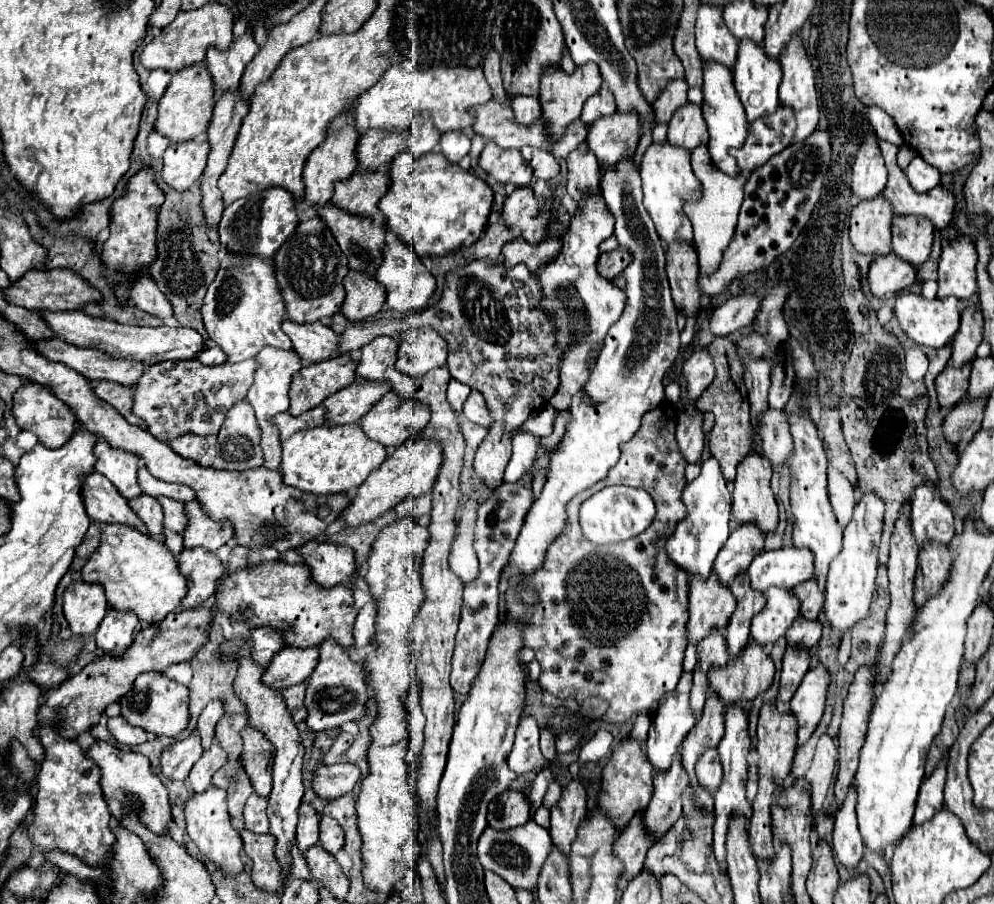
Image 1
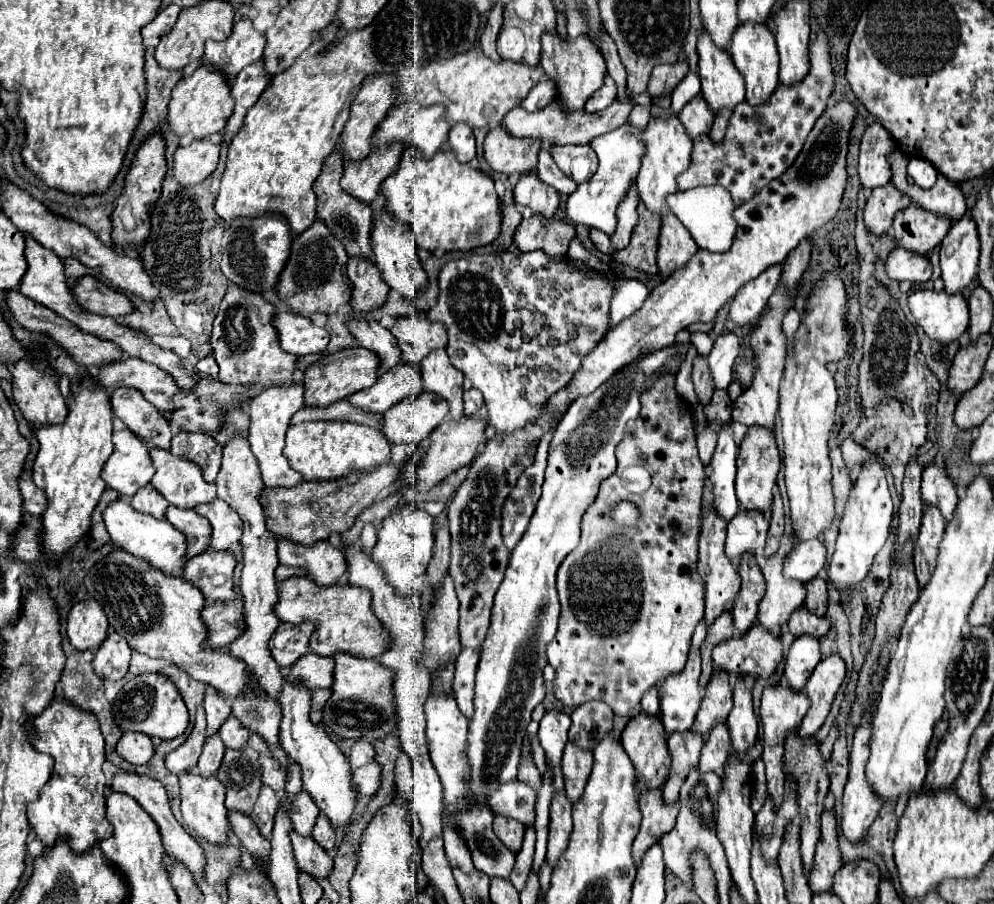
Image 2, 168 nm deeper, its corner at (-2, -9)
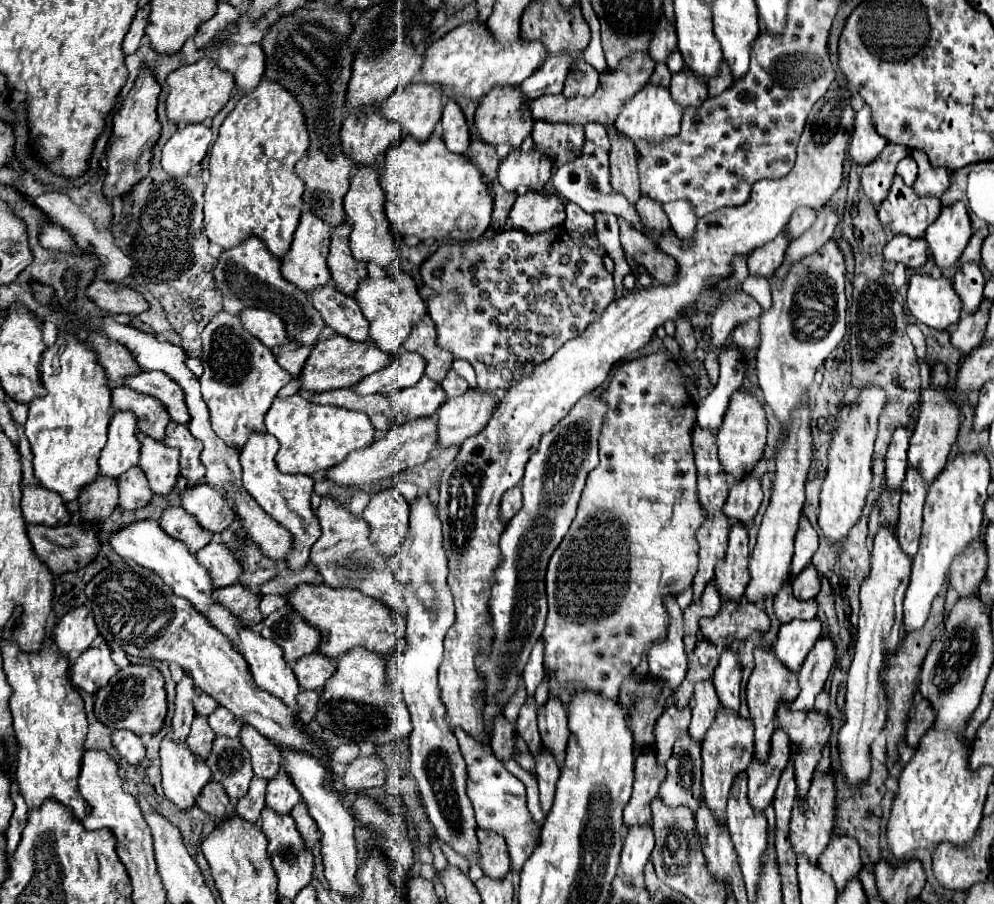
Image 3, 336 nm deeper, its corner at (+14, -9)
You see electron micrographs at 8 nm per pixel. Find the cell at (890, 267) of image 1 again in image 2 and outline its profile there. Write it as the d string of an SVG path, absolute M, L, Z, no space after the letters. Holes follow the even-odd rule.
M896 246L886 260L886 274L896 282L908 280L912 284L924 284L932 276L932 266L928 258L912 256L912 252L908 252L906 248Z

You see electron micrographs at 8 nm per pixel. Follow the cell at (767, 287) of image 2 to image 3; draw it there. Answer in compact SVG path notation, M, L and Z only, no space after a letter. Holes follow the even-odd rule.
M784 226L784 230L780 232L780 236L776 236L776 240L770 240L768 244L760 246L752 256L748 256L750 274L760 274L760 276L770 278L774 270L784 262L788 244L790 244L788 226Z

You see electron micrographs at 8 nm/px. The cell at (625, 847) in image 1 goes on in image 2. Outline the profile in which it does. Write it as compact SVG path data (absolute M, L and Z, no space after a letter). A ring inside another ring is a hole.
M648 790L642 792L640 796L640 812L642 812L642 822L640 822L640 832L634 840L632 848L632 858L636 866L640 866L644 854L652 844L660 840L662 834L674 828L676 824L676 814L678 814L678 804L672 804L672 808L664 808L660 800L660 790Z

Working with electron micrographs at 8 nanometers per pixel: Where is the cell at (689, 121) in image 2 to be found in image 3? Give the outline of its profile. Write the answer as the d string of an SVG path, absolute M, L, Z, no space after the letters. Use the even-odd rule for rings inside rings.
M684 66L680 72L672 74L670 92L672 98L682 106L700 106L708 98L708 82L700 80L692 70Z

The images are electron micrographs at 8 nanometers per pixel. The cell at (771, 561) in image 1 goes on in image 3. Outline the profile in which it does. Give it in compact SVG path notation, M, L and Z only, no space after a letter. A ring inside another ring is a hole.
M802 514L800 516L800 528L796 534L796 544L794 544L794 558L792 558L792 576L798 576L812 560L814 552L818 550L818 534L812 528L810 520Z

